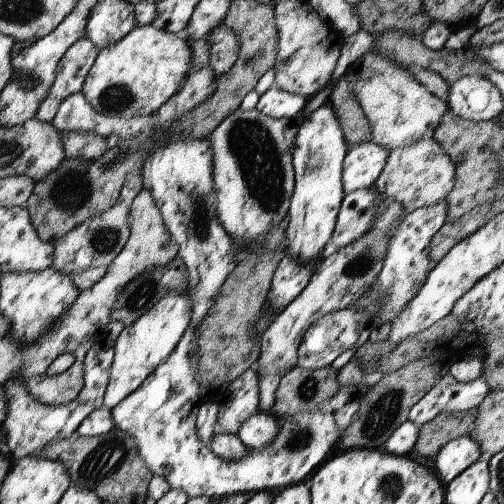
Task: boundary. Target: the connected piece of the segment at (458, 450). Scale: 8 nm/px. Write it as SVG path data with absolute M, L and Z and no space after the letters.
M468 435L448 442L435 457L436 478L447 486L456 476L482 458L480 448Z

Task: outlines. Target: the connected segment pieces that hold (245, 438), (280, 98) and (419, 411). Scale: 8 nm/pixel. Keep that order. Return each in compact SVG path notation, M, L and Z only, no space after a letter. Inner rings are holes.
M260 411L241 425L236 434L246 448L262 449L273 443L280 432L271 412Z
M275 84L262 96L256 90L251 91L245 97L240 109L250 111L256 108L260 113L274 119L290 119L295 118L306 104L307 100L302 96L277 88Z
M446 374L411 410L409 420L421 428L431 422L441 413L458 413L466 410L476 410L489 392L489 385L484 378L473 379L468 383L456 381L450 374Z

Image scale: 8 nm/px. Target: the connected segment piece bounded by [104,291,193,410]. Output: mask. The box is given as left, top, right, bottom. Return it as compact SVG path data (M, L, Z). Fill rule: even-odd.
M171 291L159 299L151 310L138 318L130 327L126 327L114 344L117 353L113 360L104 405L111 410L117 407L122 400L137 391L162 363L166 363L187 332L192 318L191 296L186 292Z

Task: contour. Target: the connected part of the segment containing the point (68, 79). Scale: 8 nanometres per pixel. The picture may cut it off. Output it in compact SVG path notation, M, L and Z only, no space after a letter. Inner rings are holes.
M87 38L74 42L58 64L57 77L49 95L37 109L35 119L51 123L57 116L59 105L73 93L83 90L83 85L93 68L99 49Z

